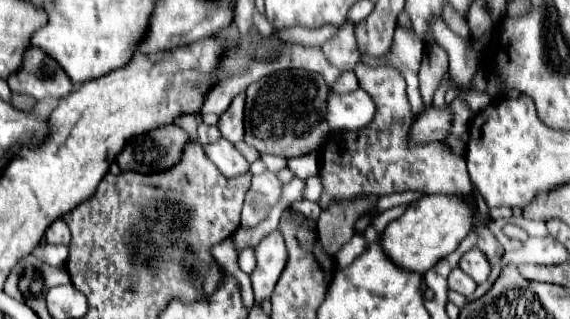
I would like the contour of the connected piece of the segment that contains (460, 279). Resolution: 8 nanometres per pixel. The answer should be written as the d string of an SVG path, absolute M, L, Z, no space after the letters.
M455 267L449 275L449 289L463 293L465 297L469 297L475 291L477 283L473 283L473 279L469 279L469 275L465 275L459 267Z

